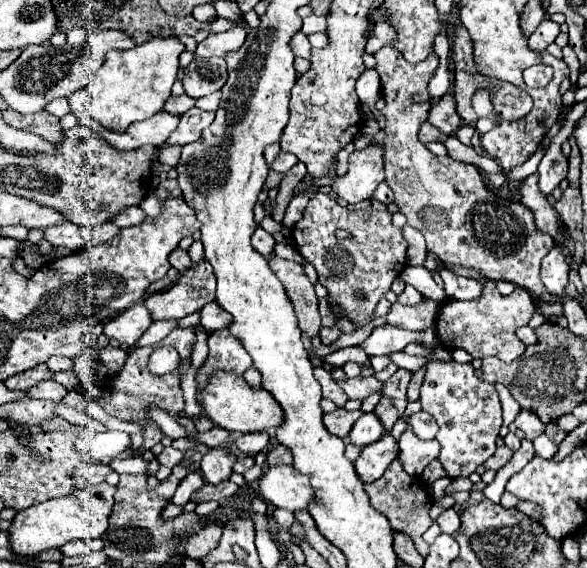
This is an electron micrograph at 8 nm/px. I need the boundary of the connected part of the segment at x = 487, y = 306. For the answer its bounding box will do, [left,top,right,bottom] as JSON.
[434,280,534,362]

